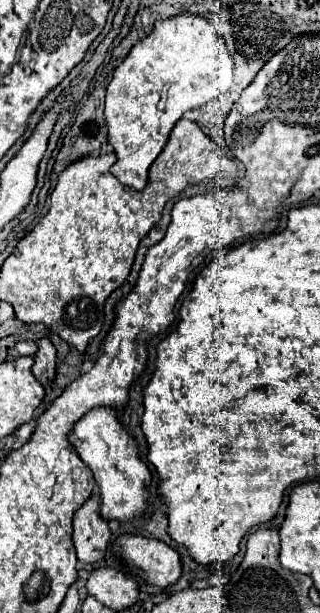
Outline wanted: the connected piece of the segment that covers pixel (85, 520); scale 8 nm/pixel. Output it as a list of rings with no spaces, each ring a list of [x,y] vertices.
[[[93,493],[73,521],[73,543],[77,549],[77,559],[85,563],[101,561],[111,539],[109,525],[99,515],[99,505],[99,493]]]

